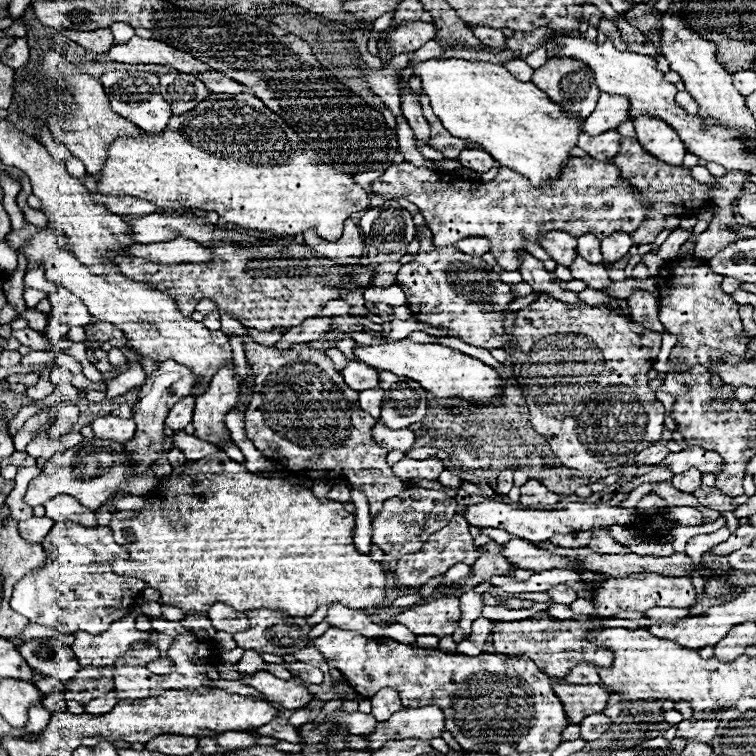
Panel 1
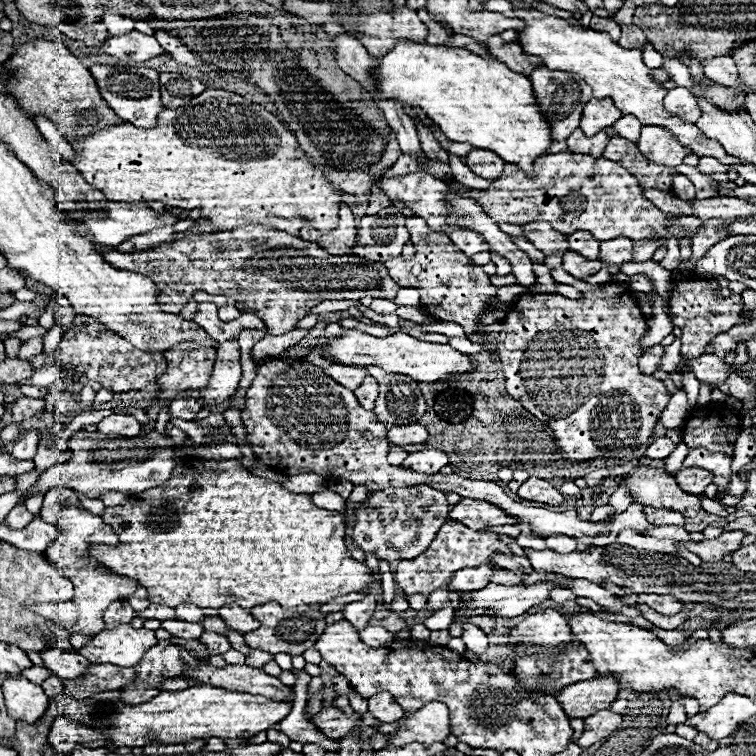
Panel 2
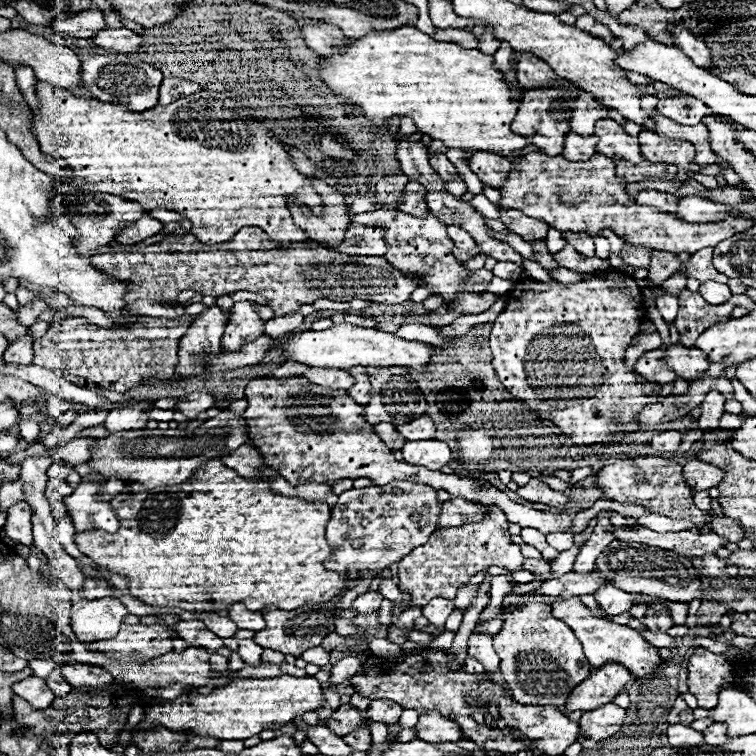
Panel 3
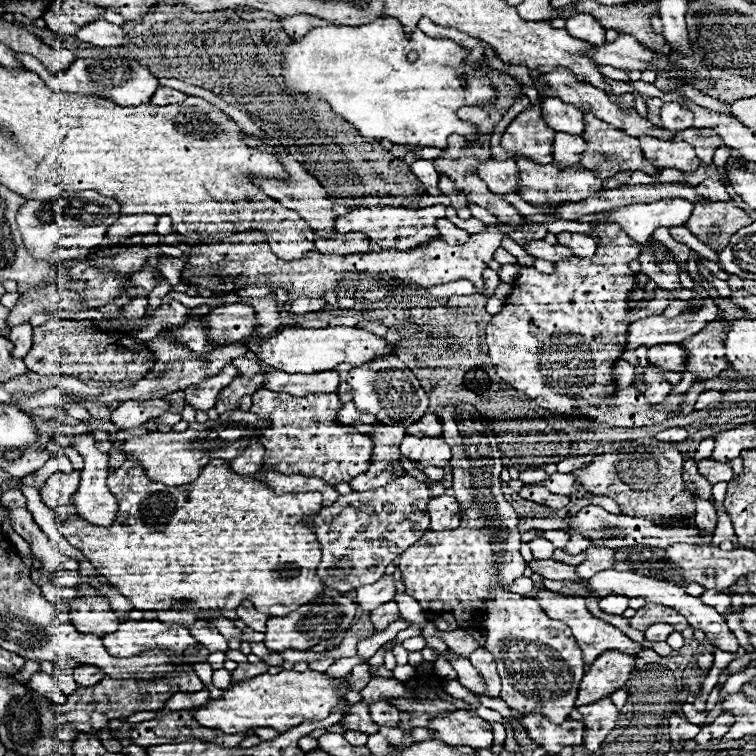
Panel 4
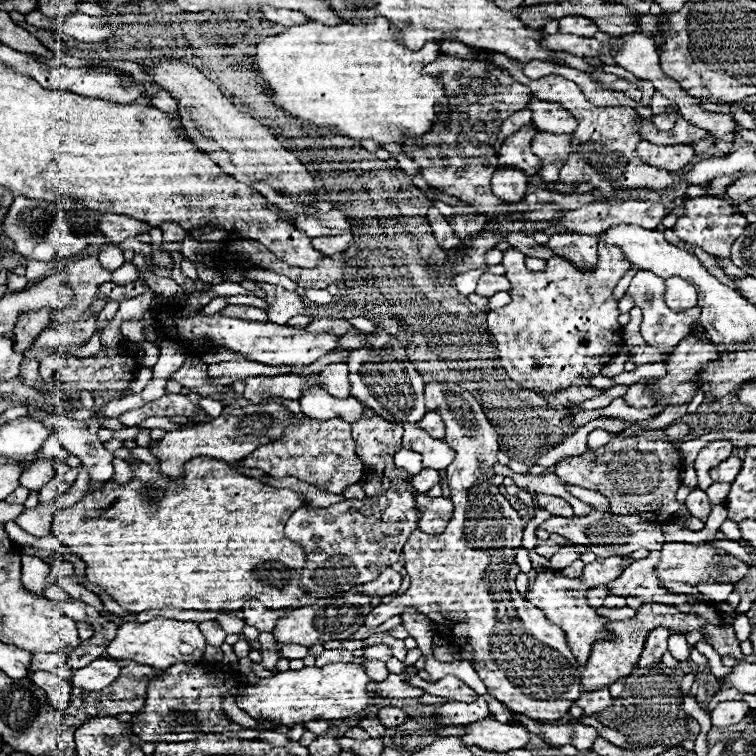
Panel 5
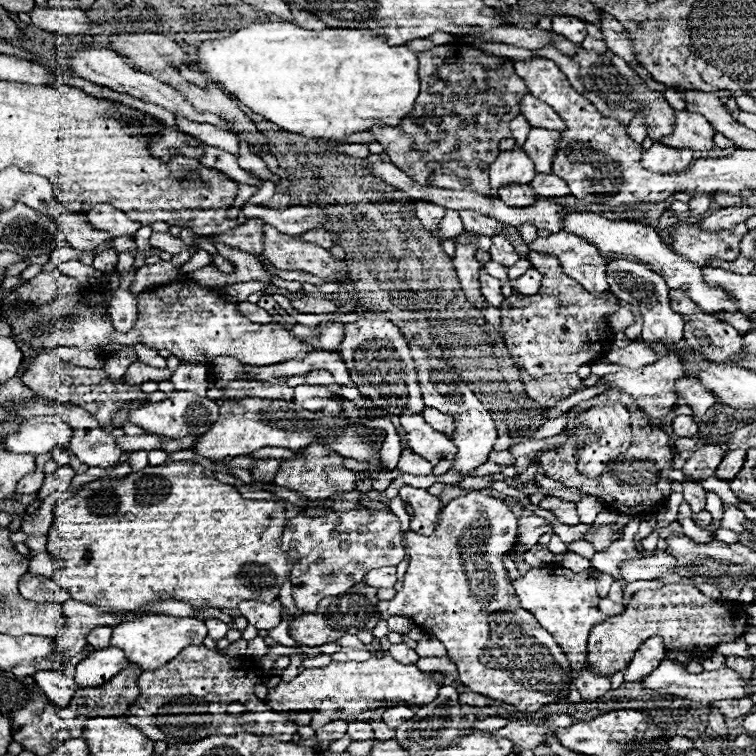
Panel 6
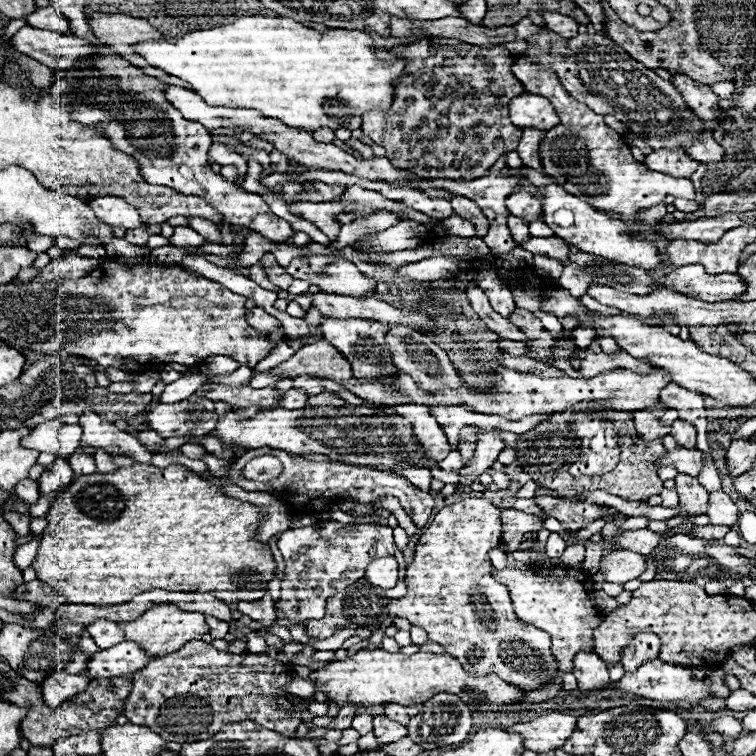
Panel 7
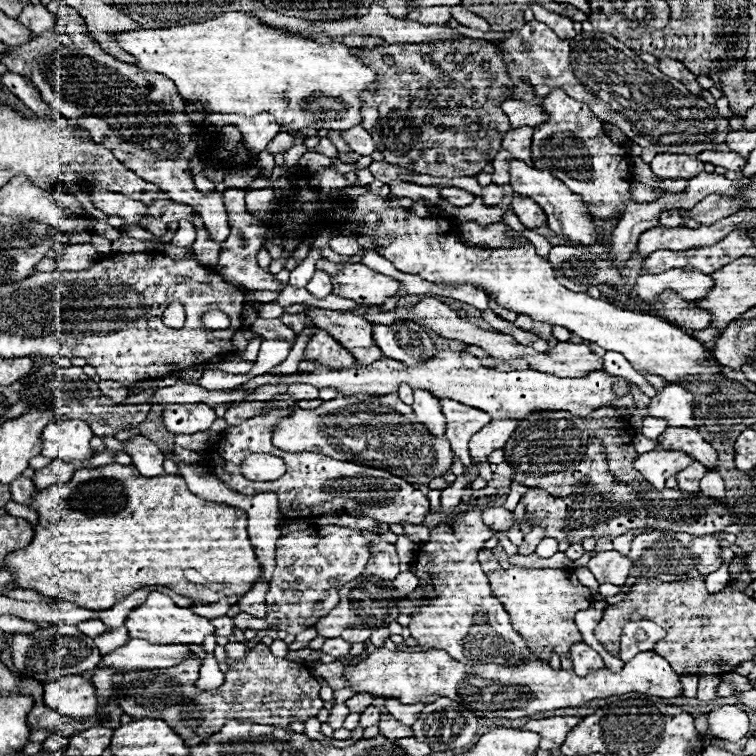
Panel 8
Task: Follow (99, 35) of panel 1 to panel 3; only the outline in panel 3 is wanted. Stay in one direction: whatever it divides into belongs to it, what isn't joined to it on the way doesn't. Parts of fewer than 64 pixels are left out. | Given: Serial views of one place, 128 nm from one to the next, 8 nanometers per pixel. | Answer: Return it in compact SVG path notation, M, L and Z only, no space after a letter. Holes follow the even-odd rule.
M90 8L72 18L54 22L54 28L58 32L64 32L66 36L72 36L72 38L92 38L92 32L100 32L100 28L104 26L106 26L104 16L96 8Z

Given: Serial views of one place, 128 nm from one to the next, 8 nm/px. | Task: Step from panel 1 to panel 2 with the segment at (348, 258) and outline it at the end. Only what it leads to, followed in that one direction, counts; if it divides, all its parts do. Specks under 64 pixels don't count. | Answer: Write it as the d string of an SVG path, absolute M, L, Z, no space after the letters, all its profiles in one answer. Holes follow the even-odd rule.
M346 204L340 206L340 222L338 228L322 234L312 228L302 228L300 238L308 242L316 242L320 248L324 248L332 256L350 256L352 244L356 244L356 218L352 216L350 208Z

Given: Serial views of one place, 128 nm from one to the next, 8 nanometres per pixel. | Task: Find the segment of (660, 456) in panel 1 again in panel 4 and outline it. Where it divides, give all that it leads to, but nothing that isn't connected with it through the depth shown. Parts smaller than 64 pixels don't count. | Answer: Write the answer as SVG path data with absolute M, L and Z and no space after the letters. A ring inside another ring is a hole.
M668 428L658 432L654 438L660 442L684 442L688 438L688 432L684 428Z

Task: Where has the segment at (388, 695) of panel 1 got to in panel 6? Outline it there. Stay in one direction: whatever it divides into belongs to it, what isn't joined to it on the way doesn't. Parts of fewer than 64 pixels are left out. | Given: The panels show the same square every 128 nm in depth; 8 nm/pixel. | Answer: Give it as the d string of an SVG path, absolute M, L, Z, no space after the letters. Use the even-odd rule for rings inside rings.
M392 706L392 708L384 710L382 722L388 724L390 728L398 728L400 724L404 724L404 720L410 720L412 716L414 716L412 708L408 708L408 706Z

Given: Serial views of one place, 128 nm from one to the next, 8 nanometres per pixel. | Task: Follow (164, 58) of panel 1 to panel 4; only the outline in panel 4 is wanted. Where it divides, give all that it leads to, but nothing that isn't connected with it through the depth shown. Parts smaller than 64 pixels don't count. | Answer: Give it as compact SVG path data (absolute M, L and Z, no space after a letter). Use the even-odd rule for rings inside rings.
M96 20L96 22L82 26L76 32L76 38L96 44L100 48L118 48L128 42L128 34L122 30L122 26L112 24L108 20Z

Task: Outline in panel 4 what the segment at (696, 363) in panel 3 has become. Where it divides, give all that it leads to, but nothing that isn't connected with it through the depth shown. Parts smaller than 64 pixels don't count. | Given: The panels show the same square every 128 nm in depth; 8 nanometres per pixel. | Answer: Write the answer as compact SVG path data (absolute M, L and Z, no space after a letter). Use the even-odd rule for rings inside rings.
M658 344L648 348L648 360L670 372L684 372L684 348L678 344Z

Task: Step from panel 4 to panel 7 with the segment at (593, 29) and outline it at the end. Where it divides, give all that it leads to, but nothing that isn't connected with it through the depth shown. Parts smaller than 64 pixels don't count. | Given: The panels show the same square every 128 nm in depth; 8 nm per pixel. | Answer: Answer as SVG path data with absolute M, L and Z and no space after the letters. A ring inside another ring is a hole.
M544 12L542 14L544 20L546 20L546 28L564 36L564 38L572 38L578 34L578 22L570 16L564 16L564 14L558 14L558 12Z

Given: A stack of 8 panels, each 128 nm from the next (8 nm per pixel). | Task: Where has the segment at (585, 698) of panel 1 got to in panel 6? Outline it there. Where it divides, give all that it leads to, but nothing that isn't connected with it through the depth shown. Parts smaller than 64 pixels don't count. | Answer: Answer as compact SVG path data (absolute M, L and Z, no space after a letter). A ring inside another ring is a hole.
M666 584L660 590L640 590L634 594L626 612L610 616L590 630L588 668L600 676L612 676L628 668L636 648L648 636L664 636L666 650L688 650L694 654L716 648L722 642L732 642L746 632L746 610L734 600L712 600L688 584Z

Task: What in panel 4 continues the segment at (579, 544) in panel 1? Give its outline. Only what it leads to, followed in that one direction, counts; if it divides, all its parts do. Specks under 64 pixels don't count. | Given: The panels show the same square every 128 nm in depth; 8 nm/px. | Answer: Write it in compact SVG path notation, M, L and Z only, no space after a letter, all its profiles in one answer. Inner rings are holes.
M546 530L544 538L550 540L556 548L564 548L568 544L568 540L570 540L570 534L566 534L562 530Z

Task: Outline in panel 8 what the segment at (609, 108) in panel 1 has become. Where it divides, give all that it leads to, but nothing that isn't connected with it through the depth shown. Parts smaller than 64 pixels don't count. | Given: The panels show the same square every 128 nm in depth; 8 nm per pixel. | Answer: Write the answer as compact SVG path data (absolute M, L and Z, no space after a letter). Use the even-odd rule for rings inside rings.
M506 100L500 108L510 118L512 128L520 128L520 126L534 128L540 122L548 122L548 114L544 112L542 106L536 106L536 104L524 104L522 100Z

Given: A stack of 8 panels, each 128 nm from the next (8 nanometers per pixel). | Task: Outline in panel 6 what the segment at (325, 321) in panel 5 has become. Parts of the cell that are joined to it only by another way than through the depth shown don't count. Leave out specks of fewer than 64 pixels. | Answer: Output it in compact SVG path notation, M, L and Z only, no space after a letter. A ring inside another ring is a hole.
M338 322L328 324L328 326L304 326L304 324L296 324L296 326L292 326L290 332L296 334L300 340L310 342L314 348L336 350L340 346L344 328Z

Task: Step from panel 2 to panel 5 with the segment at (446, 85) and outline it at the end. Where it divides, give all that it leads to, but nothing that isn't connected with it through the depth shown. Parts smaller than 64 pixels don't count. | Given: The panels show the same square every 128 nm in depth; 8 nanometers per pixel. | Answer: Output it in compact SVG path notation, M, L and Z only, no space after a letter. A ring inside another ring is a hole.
M382 16L372 18L368 24L338 24L338 26L326 26L320 22L308 22L308 24L300 24L300 26L292 26L286 32L278 34L278 36L270 36L264 42L258 44L258 56L254 58L254 66L258 68L258 72L262 74L262 78L268 82L268 86L272 88L272 94L276 96L276 106L284 112L288 112L290 116L298 118L298 120L306 120L314 126L326 128L326 126L334 126L342 136L350 136L356 140L376 140L376 142L400 142L406 140L408 136L424 136L424 132L428 132L428 128L432 128L432 120L444 120L444 112L448 112L448 98L444 94L444 84L440 84L438 76L430 76L430 74L422 74L422 68L426 64L430 64L432 60L436 60L436 56L440 56L440 48L438 42L430 40L426 42L420 50L412 52L408 50L402 42L400 42L400 32L394 24L390 24L388 20L384 20ZM440 106L440 112L436 112L434 108Z

